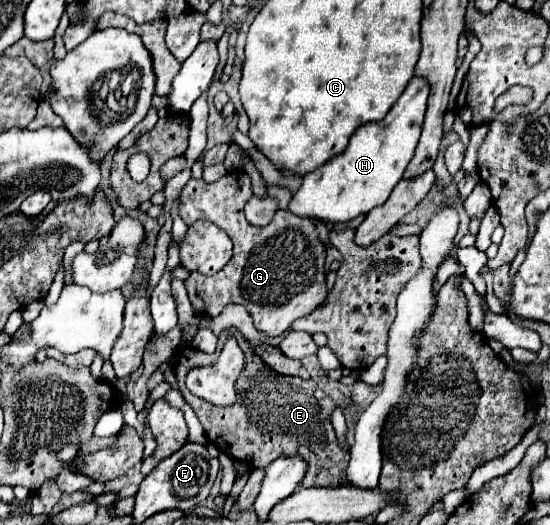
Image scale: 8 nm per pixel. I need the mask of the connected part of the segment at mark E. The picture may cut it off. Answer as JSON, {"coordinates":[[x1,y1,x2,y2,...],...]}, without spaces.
{"coordinates":[[244,338,236,340,246,354,246,368,242,372,242,378,238,380,238,406,232,408,216,408,206,404,198,396,192,396,184,386,184,360,176,352,180,390,186,402,194,408,208,442,222,450,222,454,246,464,254,464,254,468,264,468,278,456,298,454,310,464,306,478,300,482,300,488,346,486,348,452,338,446,334,428,330,424,330,412,336,408,330,396,326,396,312,380,274,374,274,370,262,366,262,360,254,354]]}

